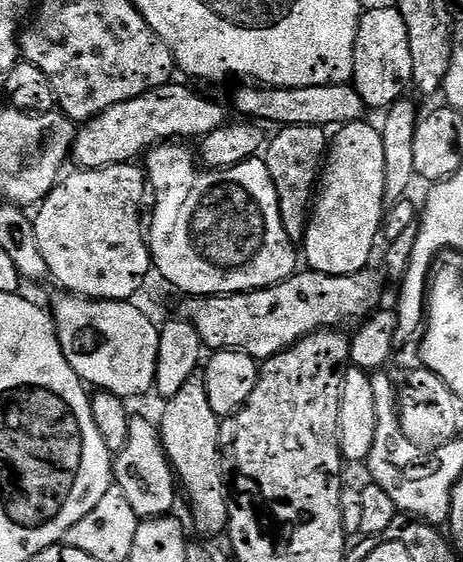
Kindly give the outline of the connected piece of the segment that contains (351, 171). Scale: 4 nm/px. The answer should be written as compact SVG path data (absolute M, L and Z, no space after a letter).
M367 121L340 126L330 140L307 231L301 240L301 255L306 266L322 275L359 275L371 259L375 239L377 243L381 235L385 218L384 193L382 130L378 126L370 127Z

